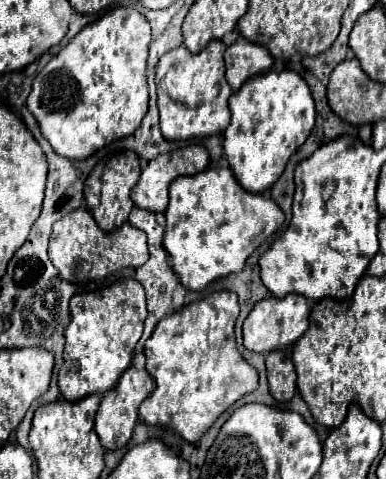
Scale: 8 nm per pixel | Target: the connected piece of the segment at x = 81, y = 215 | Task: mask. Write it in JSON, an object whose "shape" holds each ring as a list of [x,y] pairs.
{"shape":[[[75,209],[63,219],[59,219],[53,227],[49,241],[49,259],[57,267],[59,275],[69,283],[85,283],[91,279],[103,279],[105,275],[121,269],[121,267],[139,267],[149,259],[147,251],[147,235],[125,223],[117,231],[105,233],[97,227],[95,219],[87,209]]]}

